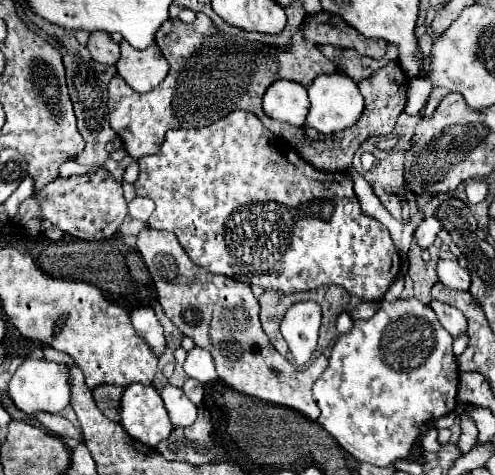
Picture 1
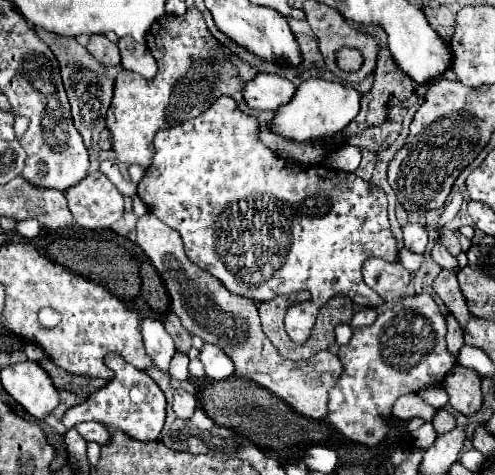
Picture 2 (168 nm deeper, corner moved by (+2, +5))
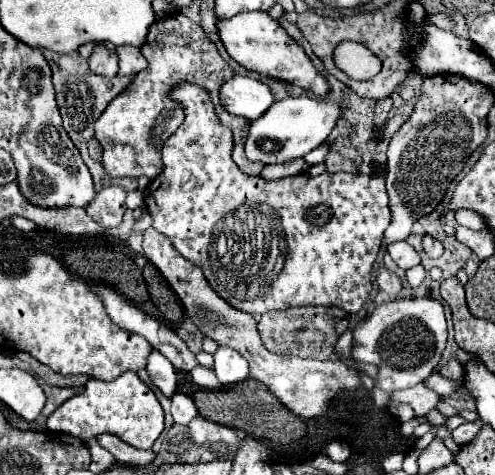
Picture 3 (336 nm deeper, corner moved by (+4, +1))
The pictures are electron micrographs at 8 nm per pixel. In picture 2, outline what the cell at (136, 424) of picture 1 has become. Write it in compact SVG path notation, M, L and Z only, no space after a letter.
M110 354L106 358L106 364L114 370L114 378L106 386L102 386L100 390L90 394L86 402L82 402L78 406L72 406L62 416L62 424L70 430L70 428L74 428L80 422L96 420L96 422L102 422L106 426L118 428L124 434L128 434L130 438L136 438L140 442L156 440L158 434L162 432L164 418L166 418L164 392L156 386L156 382L146 372L126 364L124 360L120 360L118 354Z

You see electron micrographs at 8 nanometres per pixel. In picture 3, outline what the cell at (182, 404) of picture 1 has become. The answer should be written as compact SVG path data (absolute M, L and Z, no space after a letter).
M176 392L172 396L172 416L176 424L188 424L192 418L198 416L198 410L192 402L192 398L188 398L186 394Z

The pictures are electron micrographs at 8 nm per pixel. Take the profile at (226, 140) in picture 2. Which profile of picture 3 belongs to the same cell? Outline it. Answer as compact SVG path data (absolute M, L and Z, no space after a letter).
M180 84L174 88L172 96L180 100L186 108L186 118L184 124L164 142L162 148L162 172L148 184L144 190L144 204L148 214L154 220L154 228L162 232L164 236L170 238L174 248L192 264L200 264L206 280L210 286L236 310L248 312L252 316L262 316L270 310L286 310L292 306L338 306L344 308L350 314L356 314L360 306L368 300L372 292L372 264L376 262L380 240L384 238L384 230L390 224L390 212L388 212L388 194L384 188L384 176L364 176L364 174L330 174L324 172L320 176L308 176L308 174L298 174L298 176L286 176L280 180L264 180L260 176L248 176L244 174L232 160L232 150L234 150L234 136L232 130L226 128L214 110L214 104L204 88L192 86L192 84Z

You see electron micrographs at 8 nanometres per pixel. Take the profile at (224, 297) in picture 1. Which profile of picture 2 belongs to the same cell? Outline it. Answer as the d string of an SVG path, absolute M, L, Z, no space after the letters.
M148 212L142 218L138 218L136 232L138 246L144 250L144 254L152 260L152 264L164 278L172 302L172 312L182 320L182 326L190 334L196 334L208 344L216 344L218 348L228 352L228 356L236 364L238 376L254 380L256 384L268 388L272 394L290 404L298 414L316 420L326 418L328 392L334 388L334 384L344 372L338 356L334 356L330 350L322 350L310 360L294 362L282 358L276 346L262 332L256 304L242 296L234 296L210 272L198 268L192 260L188 260L188 256L184 254L182 238L176 230L172 230Z

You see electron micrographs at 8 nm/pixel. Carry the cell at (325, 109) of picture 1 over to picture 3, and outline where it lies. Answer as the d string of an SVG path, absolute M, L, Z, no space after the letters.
M288 96L280 102L274 102L258 120L252 122L250 136L246 140L246 156L264 164L302 158L328 138L340 116L342 108L338 102L314 100L308 96Z

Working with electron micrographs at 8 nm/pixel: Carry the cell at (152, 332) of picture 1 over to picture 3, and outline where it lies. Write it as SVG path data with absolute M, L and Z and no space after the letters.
M156 350L150 352L146 372L150 380L162 390L164 396L172 396L176 392L176 370L162 352L156 352Z

